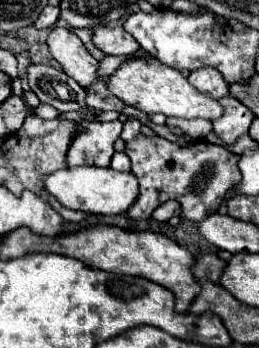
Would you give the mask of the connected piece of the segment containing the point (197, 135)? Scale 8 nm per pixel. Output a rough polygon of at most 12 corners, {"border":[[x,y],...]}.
{"border":[[168,117],[166,125],[181,129],[196,141],[213,130],[202,118],[186,120]]}

